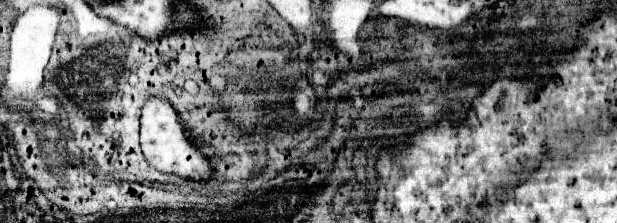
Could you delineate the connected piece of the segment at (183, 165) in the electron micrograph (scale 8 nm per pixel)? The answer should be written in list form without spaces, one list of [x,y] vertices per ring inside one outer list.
[[[151,97],[143,105],[141,113],[141,147],[145,159],[161,173],[173,173],[183,179],[191,181],[209,181],[215,173],[209,157],[203,153],[203,149],[187,137],[187,129],[181,121],[181,115],[175,111],[175,107],[161,99]]]

